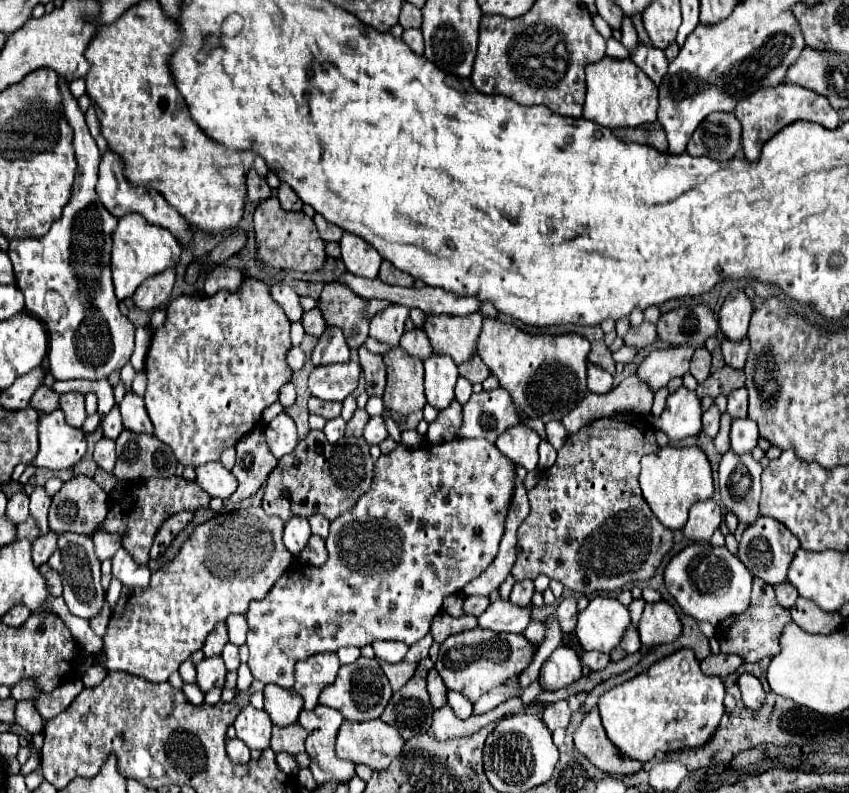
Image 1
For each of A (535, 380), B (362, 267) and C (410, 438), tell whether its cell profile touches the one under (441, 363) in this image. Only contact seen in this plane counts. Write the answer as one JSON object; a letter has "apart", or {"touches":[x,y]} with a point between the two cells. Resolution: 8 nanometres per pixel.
{"A":"apart","B":"apart","C":"apart"}

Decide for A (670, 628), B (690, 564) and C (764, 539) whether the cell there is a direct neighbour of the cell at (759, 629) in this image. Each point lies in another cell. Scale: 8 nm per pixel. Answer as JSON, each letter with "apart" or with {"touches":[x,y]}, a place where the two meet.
{"A":"apart","B":{"touches":[745,609]},"C":{"touches":[763,580]}}

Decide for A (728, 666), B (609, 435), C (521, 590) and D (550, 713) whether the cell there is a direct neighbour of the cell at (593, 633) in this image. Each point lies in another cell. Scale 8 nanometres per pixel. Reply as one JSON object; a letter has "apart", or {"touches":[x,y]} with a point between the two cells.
{"A":"apart","B":{"touches":[607,593]},"C":"apart","D":"apart"}

